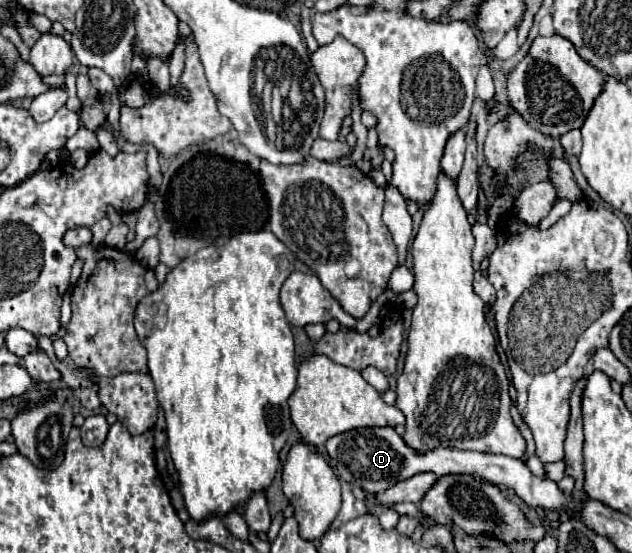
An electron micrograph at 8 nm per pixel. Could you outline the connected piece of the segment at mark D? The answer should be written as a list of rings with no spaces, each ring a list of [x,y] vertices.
[[[383,426],[383,428],[355,428],[341,432],[337,436],[331,436],[325,442],[327,454],[335,464],[335,470],[339,478],[345,482],[363,488],[369,494],[383,492],[391,486],[395,486],[401,480],[407,480],[419,472],[433,472],[435,476],[445,476],[445,474],[479,474],[483,480],[495,484],[495,486],[507,486],[513,488],[515,494],[525,500],[531,508],[543,506],[545,510],[551,508],[561,508],[563,514],[573,512],[573,498],[563,494],[555,482],[551,480],[541,480],[531,474],[531,470],[515,458],[507,456],[497,456],[497,454],[481,454],[481,452],[469,452],[469,450],[459,450],[459,448],[445,448],[437,446],[427,452],[417,452],[409,444],[405,444],[403,436],[395,432],[393,426]]]

